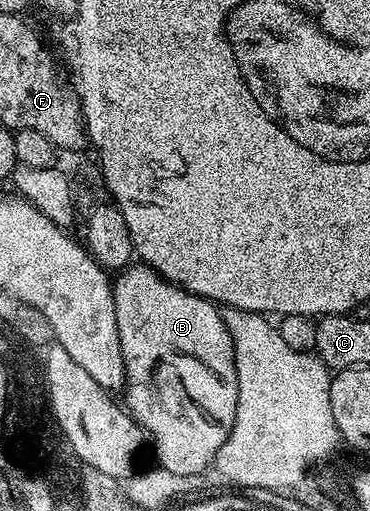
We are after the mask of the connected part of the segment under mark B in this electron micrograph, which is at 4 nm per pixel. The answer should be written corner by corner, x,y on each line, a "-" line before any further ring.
143,262
133,263
123,269
115,277
112,285
112,297
114,298
114,318
118,318
118,342
122,352
122,362
124,363
124,382
126,393
128,392
127,411
133,420
141,426
147,424
200,424
200,436
164,436
156,444
156,456
159,467
174,471
175,474
201,475
203,468
215,461
218,450
226,442
230,430
234,426
236,417
236,407
238,406
238,374
236,373
236,363
234,362
234,346
230,338
230,330
226,330
226,322
222,322
220,308
213,301
205,300
202,296
196,296
193,292
188,292
184,288
179,288
177,284
171,284
169,280
160,276
153,268
148,267

